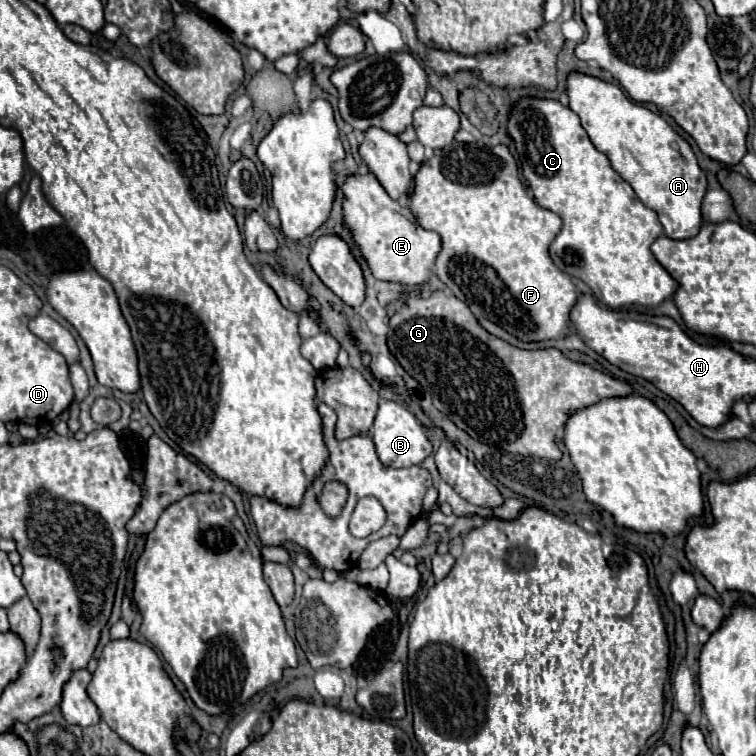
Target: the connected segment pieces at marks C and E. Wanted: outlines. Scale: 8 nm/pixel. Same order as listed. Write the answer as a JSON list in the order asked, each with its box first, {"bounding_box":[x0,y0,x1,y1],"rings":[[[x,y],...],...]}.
[{"bounding_box":[508,100,678,310],"rings":[[[520,100],[510,114],[508,134],[516,142],[516,152],[522,162],[524,178],[534,192],[534,200],[542,208],[552,210],[562,218],[562,230],[550,246],[550,256],[562,272],[586,282],[592,288],[594,296],[612,310],[628,308],[632,304],[656,308],[664,300],[674,296],[678,288],[676,280],[660,266],[660,262],[650,252],[652,242],[664,232],[656,212],[646,208],[638,200],[632,186],[612,170],[606,154],[596,150],[586,130],[582,128],[578,114],[562,106],[558,100]]]},{"bounding_box":[344,174,442,286],"rings":[[[374,174],[350,176],[344,186],[344,222],[350,226],[354,240],[358,242],[364,260],[372,274],[386,282],[402,286],[422,286],[430,280],[434,260],[442,250],[442,240],[436,232],[424,230],[416,218],[402,214],[402,206],[394,202],[380,186]]]}]

